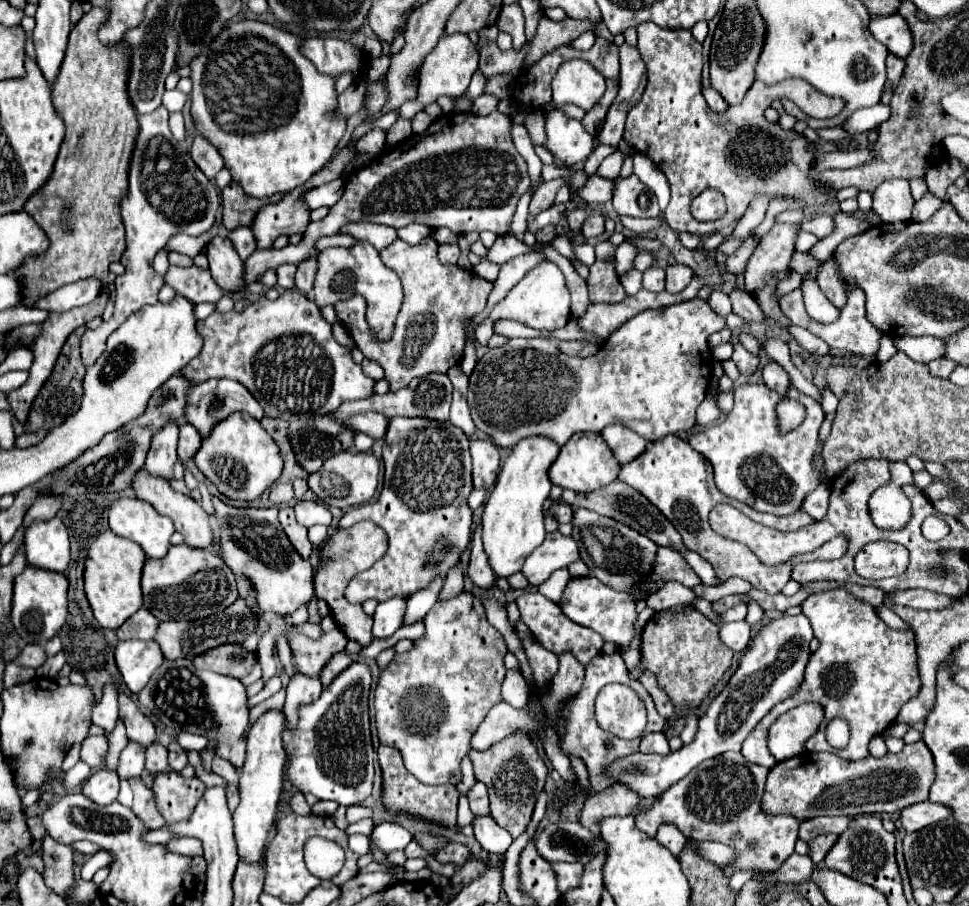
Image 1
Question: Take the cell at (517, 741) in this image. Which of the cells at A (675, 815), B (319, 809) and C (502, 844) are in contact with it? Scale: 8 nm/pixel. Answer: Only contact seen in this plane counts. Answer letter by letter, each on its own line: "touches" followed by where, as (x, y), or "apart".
A: apart
B: apart
C: touches (501, 826)

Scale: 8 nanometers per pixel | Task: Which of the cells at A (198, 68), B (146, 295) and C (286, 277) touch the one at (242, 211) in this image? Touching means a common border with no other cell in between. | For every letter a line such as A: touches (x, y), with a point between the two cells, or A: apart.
A: touches (252, 195)
B: touches (221, 203)
C: apart

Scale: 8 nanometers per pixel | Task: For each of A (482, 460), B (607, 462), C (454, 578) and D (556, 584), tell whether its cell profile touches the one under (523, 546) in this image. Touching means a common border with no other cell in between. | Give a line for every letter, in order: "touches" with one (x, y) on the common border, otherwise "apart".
A: touches (497, 474)
B: touches (550, 467)
C: apart
D: apart

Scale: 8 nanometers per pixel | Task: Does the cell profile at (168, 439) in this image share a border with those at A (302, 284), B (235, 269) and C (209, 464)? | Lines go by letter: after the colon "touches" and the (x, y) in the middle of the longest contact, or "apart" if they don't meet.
A: apart
B: apart
C: apart

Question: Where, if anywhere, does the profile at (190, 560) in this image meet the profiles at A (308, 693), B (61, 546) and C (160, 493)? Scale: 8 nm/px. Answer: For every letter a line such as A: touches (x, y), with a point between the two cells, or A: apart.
A: apart
B: apart
C: touches (198, 547)

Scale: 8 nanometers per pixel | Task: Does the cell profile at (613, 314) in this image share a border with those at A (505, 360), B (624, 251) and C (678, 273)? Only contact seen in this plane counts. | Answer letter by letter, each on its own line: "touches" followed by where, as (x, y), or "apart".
A: touches (646, 309)
B: apart
C: touches (682, 289)

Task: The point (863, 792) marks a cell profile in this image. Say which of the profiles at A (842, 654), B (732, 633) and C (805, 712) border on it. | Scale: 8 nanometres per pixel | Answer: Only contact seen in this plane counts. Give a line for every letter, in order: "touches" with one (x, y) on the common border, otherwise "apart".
A: touches (836, 755)
B: apart
C: touches (791, 757)

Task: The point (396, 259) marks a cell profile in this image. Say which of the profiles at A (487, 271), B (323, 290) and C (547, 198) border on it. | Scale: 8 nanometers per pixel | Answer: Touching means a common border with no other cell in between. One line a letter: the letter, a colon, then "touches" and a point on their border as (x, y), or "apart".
A: touches (481, 276)
B: touches (366, 301)
C: apart

